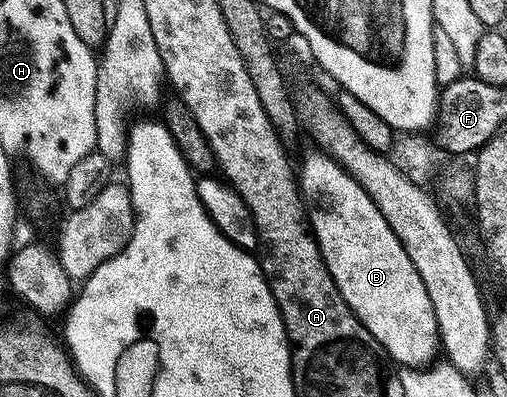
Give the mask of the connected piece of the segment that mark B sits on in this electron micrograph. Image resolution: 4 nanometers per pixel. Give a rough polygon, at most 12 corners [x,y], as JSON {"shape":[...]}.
{"shape":[[299,164],[339,294],[390,360],[443,348],[423,278],[367,190]]}

